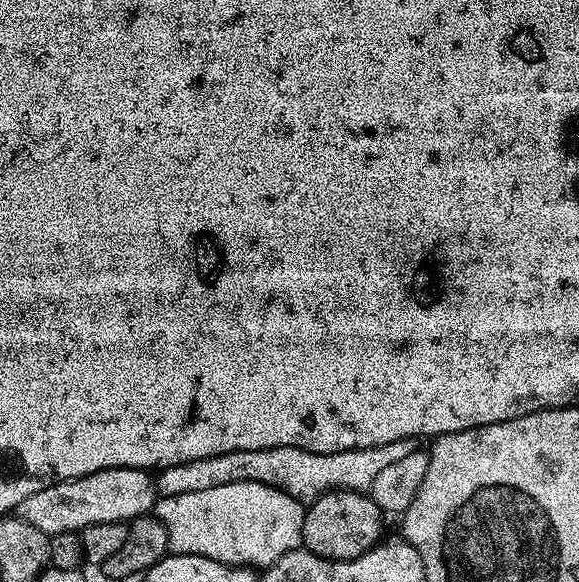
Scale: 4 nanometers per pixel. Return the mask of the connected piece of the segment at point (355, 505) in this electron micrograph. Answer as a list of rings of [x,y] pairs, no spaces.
[[[333,489],[305,508],[302,523],[303,548],[332,561],[352,561],[369,553],[381,540],[380,528],[385,518],[367,492],[355,489]]]

